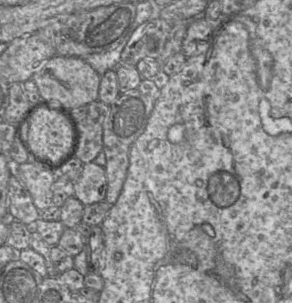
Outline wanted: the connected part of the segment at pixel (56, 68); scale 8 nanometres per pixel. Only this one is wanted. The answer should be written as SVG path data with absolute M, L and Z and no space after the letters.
M55 55L44 63L32 76L41 97L58 100L68 107L89 105L97 101L101 76L83 58Z

